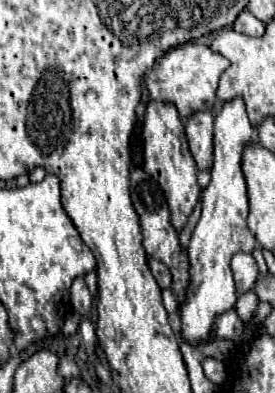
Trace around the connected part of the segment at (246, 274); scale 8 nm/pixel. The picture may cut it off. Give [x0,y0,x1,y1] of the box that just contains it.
[231,253,257,293]

